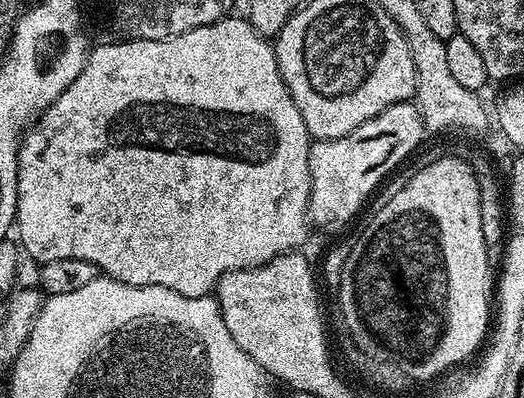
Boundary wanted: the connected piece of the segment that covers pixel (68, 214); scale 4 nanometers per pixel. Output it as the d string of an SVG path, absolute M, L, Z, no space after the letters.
M227 17L227 18L224 18L224 19L221 19L221 20L220 20L220 21L216 21L216 22L215 22L215 23L213 23L213 24L212 24L212 25L204 25L204 26L203 26L203 27L201 27L201 28L200 28L200 29L192 29L192 30L191 30L191 31L189 31L189 32L188 32L188 33L180 33L180 34L179 34L179 35L177 35L177 36L176 36L176 37L168 37L168 38L167 38L167 39L161 39L161 40L160 40L160 41L144 41L144 40L143 40L143 39L126 39L126 40L125 40L125 41L118 41L118 42L122 42L122 43L102 43L102 44L100 44L100 45L99 45L99 47L98 47L98 48L96 48L96 49L95 49L95 51L94 51L94 48L93 48L93 50L91 50L91 51L90 51L90 52L89 52L89 54L87 54L87 57L86 57L86 64L85 64L85 65L84 65L84 69L83 69L83 70L82 70L82 72L81 72L81 73L80 73L80 77L76 77L76 81L72 81L72 85L68 85L68 89L64 89L64 90L63 90L63 91L62 91L62 92L61 92L61 93L60 93L60 97L56 97L56 101L52 101L52 102L51 102L51 103L50 103L50 105L49 105L49 107L47 107L47 108L46 108L46 110L45 110L45 111L43 111L43 112L42 112L42 114L41 114L41 115L39 115L39 116L38 116L38 118L37 118L37 120L36 120L36 122L35 122L35 123L34 123L34 124L33 124L33 126L31 126L31 127L30 127L30 128L29 128L29 130L27 130L27 131L26 131L26 132L25 132L25 135L24 135L24 138L23 138L23 139L22 139L22 140L21 140L21 143L20 143L20 148L19 148L19 150L18 150L18 213L17 213L17 216L16 216L16 235L17 235L17 231L18 231L18 236L16 236L16 239L17 239L17 242L18 242L18 243L19 243L19 244L20 244L20 247L21 247L21 250L22 250L22 251L23 251L23 252L25 252L25 254L26 254L26 251L27 251L27 253L28 253L28 254L30 254L30 255L31 255L31 257L32 257L32 258L34 258L34 259L35 259L35 261L36 261L36 262L35 262L35 264L38 264L38 265L41 265L41 264L43 264L43 263L47 263L47 262L48 262L48 261L60 261L60 260L61 260L61 259L63 259L63 258L64 258L64 257L76 257L76 261L92 261L92 265L96 265L96 266L97 266L97 267L98 267L98 270L99 270L99 272L101 272L101 274L102 274L102 275L103 275L103 276L105 276L105 278L107 278L107 279L115 279L115 280L116 280L116 281L120 281L120 282L121 282L121 283L123 283L123 284L124 284L124 285L160 285L160 286L161 286L161 287L163 287L163 288L164 288L164 289L172 289L172 290L173 290L173 291L175 291L175 292L176 292L176 293L180 293L180 294L181 294L181 295L183 295L183 296L184 296L184 297L204 297L204 296L205 296L205 295L210 295L210 294L211 294L211 292L213 292L213 291L214 291L214 290L215 290L215 288L217 288L217 285L218 285L218 282L219 282L219 281L220 281L220 277L221 277L221 276L222 276L222 275L223 275L223 274L224 274L224 273L228 273L228 272L229 272L229 271L239 271L239 270L240 270L240 269L244 269L244 268L245 268L245 267L263 267L263 265L265 265L265 264L266 264L266 263L267 263L267 262L268 262L268 261L270 261L270 260L272 260L272 259L274 259L274 258L275 258L275 256L277 256L277 255L284 255L284 254L287 254L287 253L290 253L290 252L293 252L293 251L294 251L294 250L295 250L295 249L298 249L298 248L301 248L301 247L298 247L298 246L300 246L300 245L301 245L301 243L302 243L302 242L304 242L304 241L305 241L305 239L306 239L306 234L308 234L308 233L309 233L309 231L312 231L312 224L311 224L311 222L310 222L310 220L309 220L309 218L308 218L308 216L309 216L309 213L310 213L310 170L309 170L309 169L308 169L308 153L309 153L309 152L310 152L310 144L311 144L311 142L312 142L312 140L311 140L311 137L310 137L310 134L309 134L309 133L308 133L308 129L307 129L307 128L306 128L306 126L305 126L305 125L304 125L304 117L300 117L300 109L296 109L296 105L295 105L295 104L294 104L294 102L293 102L293 101L292 101L292 97L291 97L291 96L290 96L290 94L289 94L289 93L288 93L288 89L287 89L287 88L286 88L286 86L285 86L285 85L284 85L284 81L283 81L283 80L282 80L282 74L281 74L281 73L280 73L280 69L279 69L279 68L278 68L278 62L277 62L277 61L276 61L276 57L275 57L275 56L274 56L274 49L273 49L273 46L272 46L272 43L271 43L271 40L270 40L270 39L269 39L269 38L266 38L266 37L263 37L263 35L262 35L262 34L260 34L260 33L259 33L259 31L257 31L257 30L256 30L256 28L255 28L255 27L254 27L254 26L253 26L253 25L251 25L251 23L250 23L250 21L249 21L249 18L246 18L246 17L242 17L242 19L234 19L234 18L235 18L235 17Z

